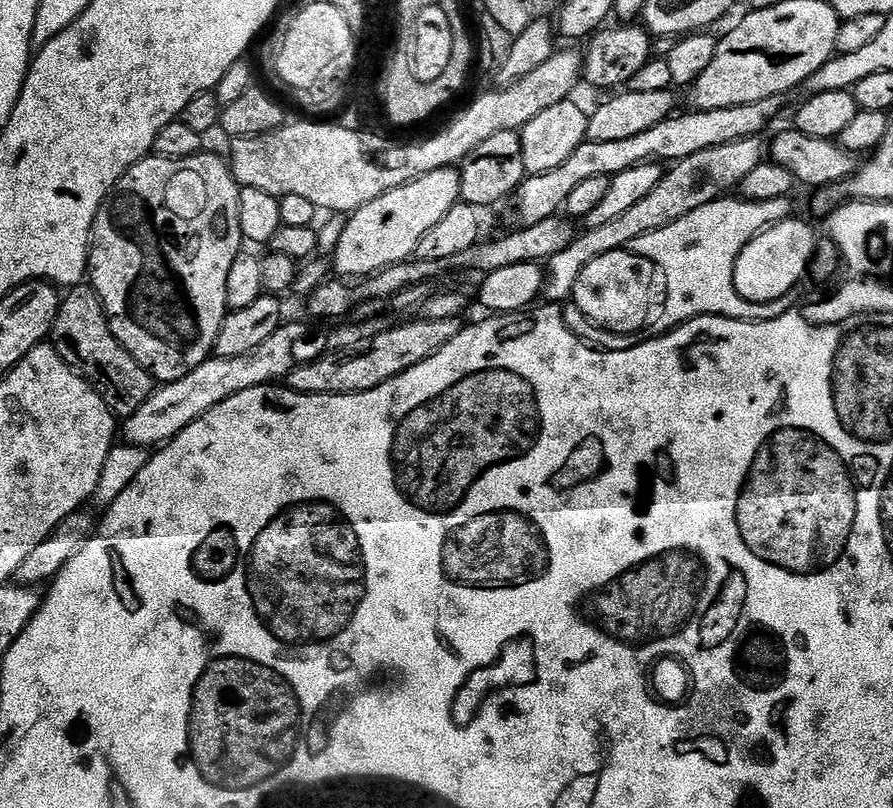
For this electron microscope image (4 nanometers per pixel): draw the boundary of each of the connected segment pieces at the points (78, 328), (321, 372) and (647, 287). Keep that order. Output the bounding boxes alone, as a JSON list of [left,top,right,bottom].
[[50,282,154,413],[286,318,462,396],[571,248,658,336]]

